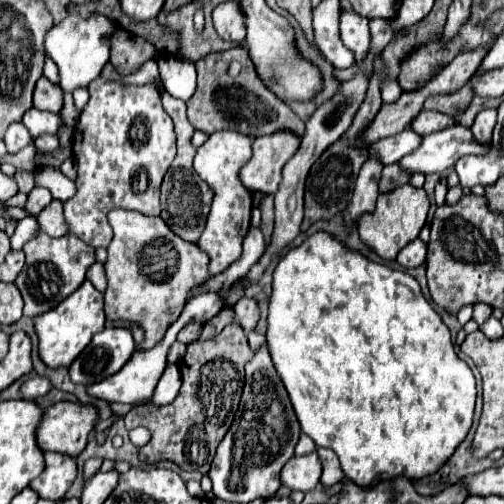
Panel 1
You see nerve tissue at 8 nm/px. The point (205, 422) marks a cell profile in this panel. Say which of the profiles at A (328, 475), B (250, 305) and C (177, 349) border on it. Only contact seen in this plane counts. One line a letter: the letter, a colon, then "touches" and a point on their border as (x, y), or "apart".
A: apart
B: touches (241, 327)
C: touches (184, 353)

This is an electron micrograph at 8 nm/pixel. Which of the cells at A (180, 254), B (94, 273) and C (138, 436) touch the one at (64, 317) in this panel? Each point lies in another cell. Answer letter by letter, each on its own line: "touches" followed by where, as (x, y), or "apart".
A: touches (103, 309)
B: touches (94, 286)
C: apart

